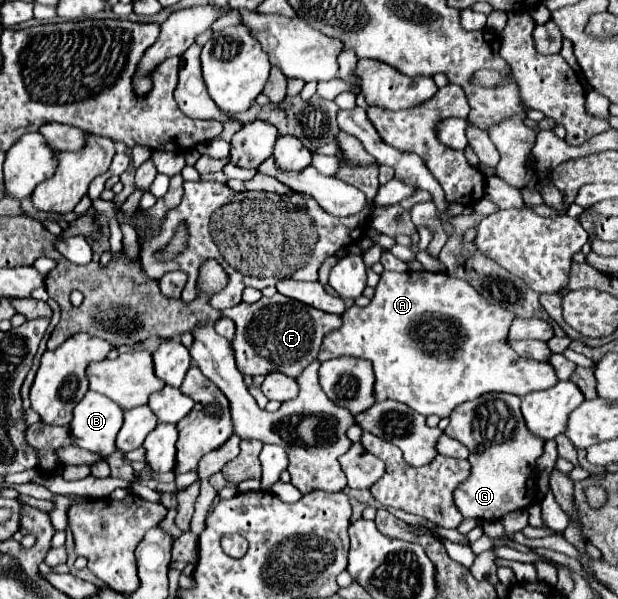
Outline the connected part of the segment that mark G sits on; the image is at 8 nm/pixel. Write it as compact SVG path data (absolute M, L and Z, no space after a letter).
M488 392L460 408L452 410L446 434L460 440L468 450L472 464L470 478L454 492L454 502L464 518L500 520L504 514L522 510L536 496L536 460L544 454L544 440L532 436L520 412L520 398L504 392Z

